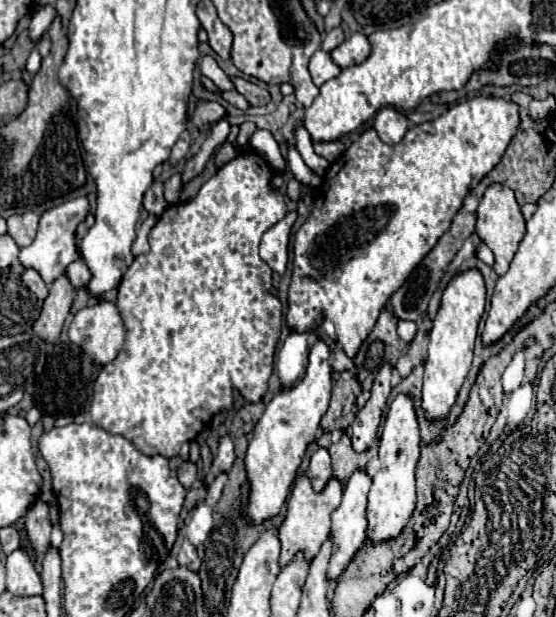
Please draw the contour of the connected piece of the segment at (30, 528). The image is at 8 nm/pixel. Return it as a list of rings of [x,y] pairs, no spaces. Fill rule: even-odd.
[[[36,499],[36,503],[28,509],[24,519],[28,541],[36,553],[36,569],[42,571],[42,555],[50,545],[50,529],[52,529],[48,519],[48,505],[42,499]]]

